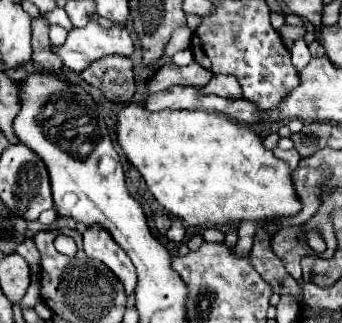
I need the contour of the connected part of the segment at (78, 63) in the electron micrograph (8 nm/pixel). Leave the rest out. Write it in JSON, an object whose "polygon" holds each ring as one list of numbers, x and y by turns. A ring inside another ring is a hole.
{"polygon":[[89,21,85,27,71,29,63,45,51,45,51,51,61,57,65,67,83,71,91,61,103,55,133,53,133,39,127,29,103,29,97,21]]}

